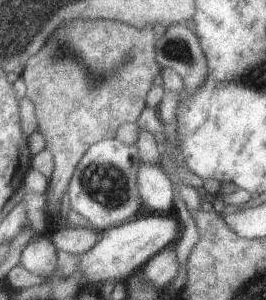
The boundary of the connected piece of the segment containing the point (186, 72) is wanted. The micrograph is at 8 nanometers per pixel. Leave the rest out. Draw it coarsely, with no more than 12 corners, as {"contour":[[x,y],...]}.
{"contour":[[184,23],[157,37],[155,61],[181,76],[180,100],[206,80],[206,57]]}

